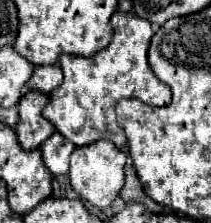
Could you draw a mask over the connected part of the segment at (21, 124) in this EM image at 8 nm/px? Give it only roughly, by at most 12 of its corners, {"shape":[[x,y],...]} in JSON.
{"shape":[[26,92],[18,102],[16,134],[36,150],[56,130],[42,116],[48,96]]}

